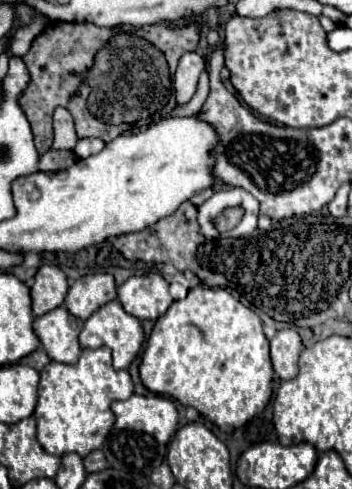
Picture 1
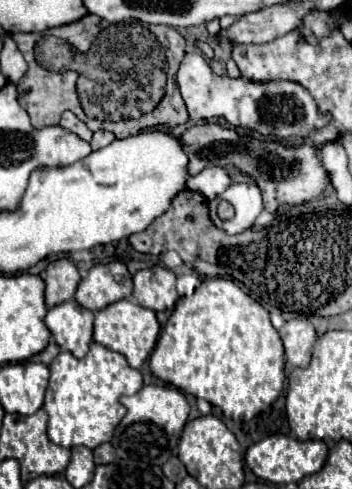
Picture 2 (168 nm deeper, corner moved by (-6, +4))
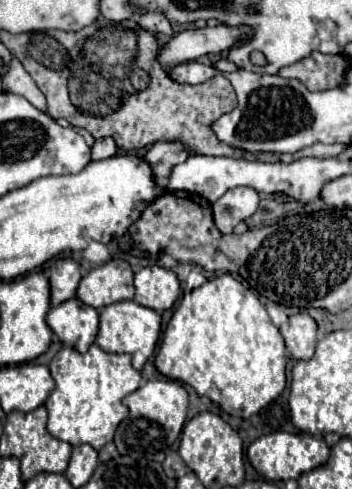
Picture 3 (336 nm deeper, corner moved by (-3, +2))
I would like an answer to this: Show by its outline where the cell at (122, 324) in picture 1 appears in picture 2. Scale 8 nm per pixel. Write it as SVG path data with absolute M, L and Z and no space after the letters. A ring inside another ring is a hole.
M119 300L119 302L109 304L107 308L103 308L95 314L93 340L103 344L109 350L123 354L127 358L129 366L141 368L143 362L149 358L149 354L155 348L159 330L161 330L161 326L155 318L155 312L151 312L149 308L143 308L139 304L133 304L133 300Z

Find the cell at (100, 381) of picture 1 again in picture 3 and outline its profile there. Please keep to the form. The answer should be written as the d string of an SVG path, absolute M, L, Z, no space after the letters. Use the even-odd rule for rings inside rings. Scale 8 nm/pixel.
M92 344L84 356L74 348L62 348L50 362L50 374L56 382L56 388L50 392L44 404L48 410L48 432L72 446L90 444L94 450L100 450L104 444L112 442L118 424L128 416L128 408L122 404L122 398L134 392L140 386L142 378L140 372L132 368L128 354L108 354L96 344Z

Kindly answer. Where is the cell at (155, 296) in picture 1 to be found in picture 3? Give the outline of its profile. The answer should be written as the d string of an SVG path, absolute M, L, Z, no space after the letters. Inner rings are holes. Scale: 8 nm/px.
M148 266L134 276L136 296L134 302L156 312L170 310L180 296L180 282L174 272L162 266Z

